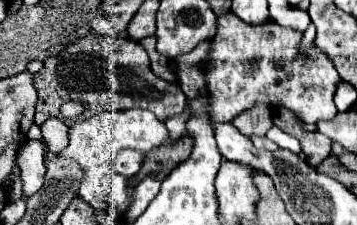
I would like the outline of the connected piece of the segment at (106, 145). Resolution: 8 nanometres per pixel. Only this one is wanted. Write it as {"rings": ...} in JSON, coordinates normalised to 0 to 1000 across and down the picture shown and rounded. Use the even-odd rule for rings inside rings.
{"rings":[[[353,484],[353,493],[319,493],[319,502],[280,502],[269,520],[252,520],[241,538],[218,538],[207,564],[196,564],[196,644],[168,680],[179,698],[207,698],[224,742],[235,751],[241,787],[224,822],[224,876],[263,929],[325,929],[325,902],[359,902],[370,893],[375,840],[359,831],[359,796],[331,778],[314,751],[314,707],[342,653],[381,653],[403,684],[431,653],[448,653],[459,618],[471,609],[471,582],[454,538],[426,520],[420,493],[403,484]]]}

